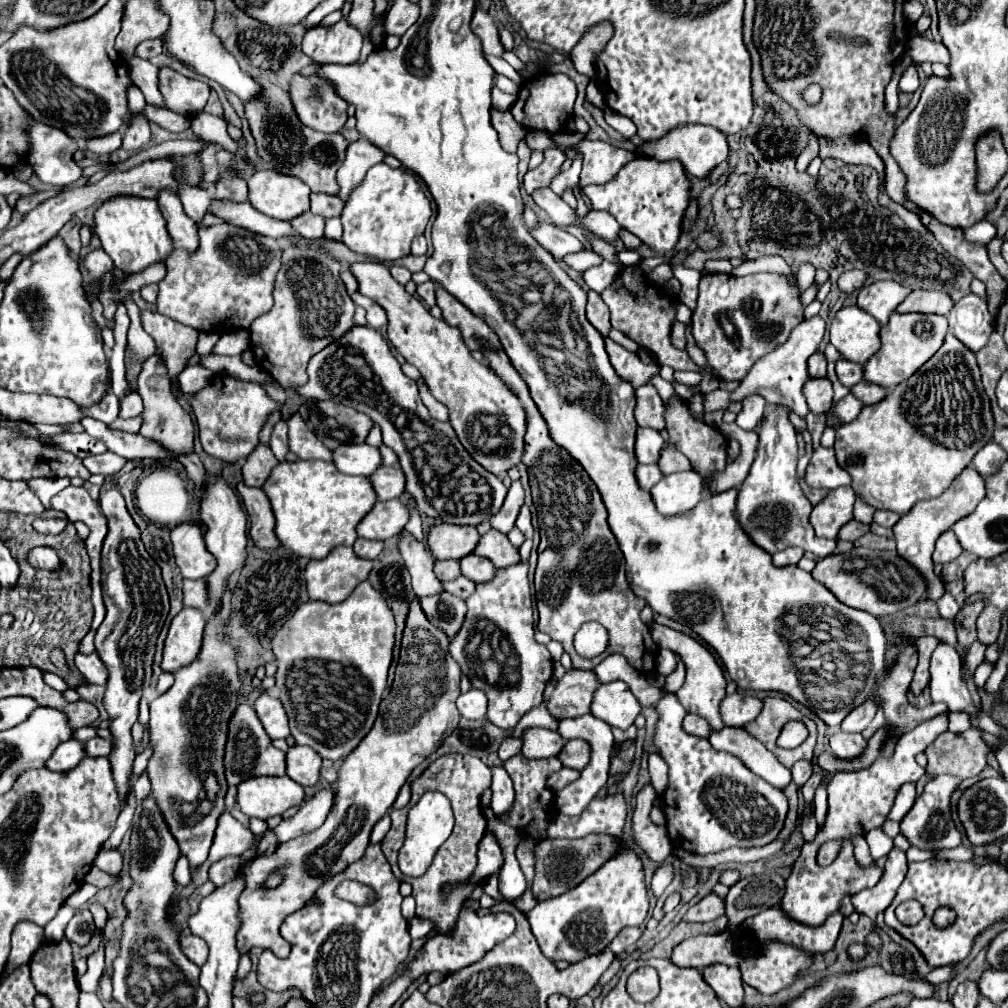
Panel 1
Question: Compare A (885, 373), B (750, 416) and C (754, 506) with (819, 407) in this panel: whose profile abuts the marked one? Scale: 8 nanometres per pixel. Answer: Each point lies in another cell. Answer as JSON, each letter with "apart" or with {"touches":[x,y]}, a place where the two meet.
{"A":"apart","B":"apart","C":"apart"}

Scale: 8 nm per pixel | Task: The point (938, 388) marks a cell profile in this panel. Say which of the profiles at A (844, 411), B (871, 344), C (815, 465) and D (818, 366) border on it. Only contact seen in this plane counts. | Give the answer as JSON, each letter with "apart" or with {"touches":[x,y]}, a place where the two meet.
{"A":{"touches":[855,418]},"B":"apart","C":{"touches":[841,466]},"D":"apart"}

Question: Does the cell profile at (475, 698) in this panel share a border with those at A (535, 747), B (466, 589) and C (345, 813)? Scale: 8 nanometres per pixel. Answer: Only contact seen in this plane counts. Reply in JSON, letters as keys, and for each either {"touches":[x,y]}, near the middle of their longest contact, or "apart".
{"A":"apart","B":"apart","C":{"touches":[457,706]}}

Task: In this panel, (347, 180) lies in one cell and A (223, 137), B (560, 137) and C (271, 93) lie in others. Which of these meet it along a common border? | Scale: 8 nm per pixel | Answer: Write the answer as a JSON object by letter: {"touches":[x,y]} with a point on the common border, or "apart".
{"A":"apart","B":"apart","C":{"touches":[340,167]}}

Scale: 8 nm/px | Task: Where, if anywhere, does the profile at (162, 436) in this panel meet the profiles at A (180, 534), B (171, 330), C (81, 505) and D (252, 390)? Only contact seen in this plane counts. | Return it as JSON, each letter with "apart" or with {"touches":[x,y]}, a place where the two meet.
{"A":"apart","B":{"touches":[165,363]},"C":"apart","D":{"touches":[183,404]}}

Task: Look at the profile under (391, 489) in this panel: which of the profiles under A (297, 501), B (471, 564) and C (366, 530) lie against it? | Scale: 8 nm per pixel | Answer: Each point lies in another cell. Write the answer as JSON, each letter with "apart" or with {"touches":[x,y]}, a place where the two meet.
{"A":{"touches":[373,487]},"B":"apart","C":{"touches":[387,500]}}

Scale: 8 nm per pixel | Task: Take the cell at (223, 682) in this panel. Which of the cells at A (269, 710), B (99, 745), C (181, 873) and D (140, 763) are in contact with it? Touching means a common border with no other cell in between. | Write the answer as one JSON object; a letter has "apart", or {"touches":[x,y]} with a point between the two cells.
{"A":"apart","B":"apart","C":{"touches":[187,860]},"D":{"touches":[149,757]}}

